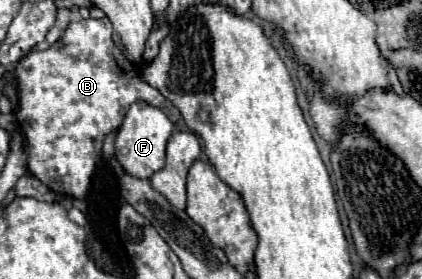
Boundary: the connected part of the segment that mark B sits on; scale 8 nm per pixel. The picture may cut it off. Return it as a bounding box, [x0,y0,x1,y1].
[16,17,180,199]

